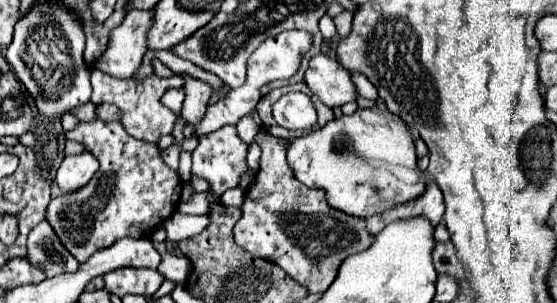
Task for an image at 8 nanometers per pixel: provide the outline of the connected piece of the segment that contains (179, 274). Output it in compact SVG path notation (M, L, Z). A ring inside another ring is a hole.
M153 240L153 245L162 257L158 271L160 271L166 279L174 279L174 281L184 283L184 281L188 279L188 275L190 275L190 269L192 269L192 263L188 261L188 257L166 253L164 242Z

